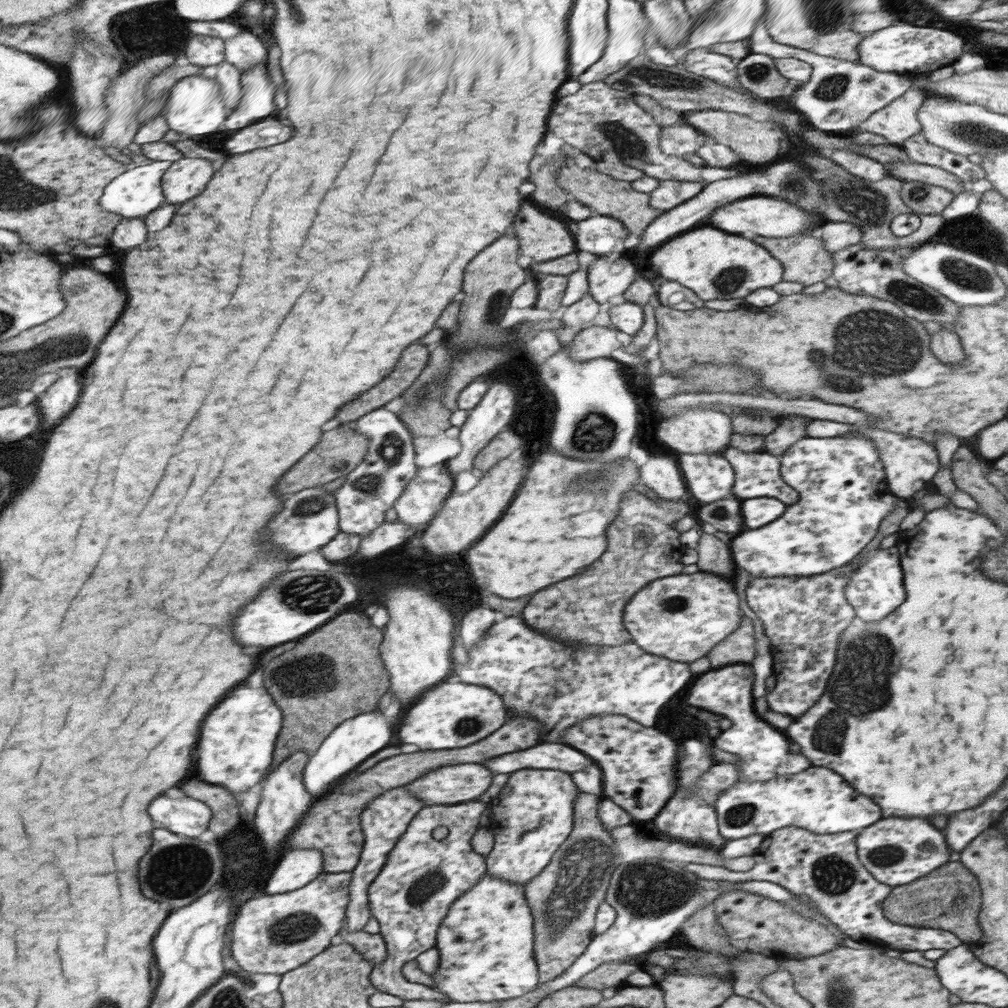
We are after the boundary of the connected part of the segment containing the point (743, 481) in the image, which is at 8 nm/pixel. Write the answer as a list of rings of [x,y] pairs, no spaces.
[[[729,448],[723,454],[735,476],[735,484],[731,492],[741,498],[757,498],[757,496],[776,498],[786,506],[795,504],[798,494],[787,486],[779,474],[779,462],[775,456],[757,454],[757,452],[743,452],[737,448]]]

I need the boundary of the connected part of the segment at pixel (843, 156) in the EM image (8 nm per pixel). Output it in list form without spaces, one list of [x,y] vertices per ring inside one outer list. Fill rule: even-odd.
[[[831,150],[831,160],[835,164],[839,164],[843,170],[847,170],[849,174],[861,178],[861,180],[869,180],[871,182],[881,180],[886,174],[879,162],[873,162],[869,158],[857,156],[853,150]]]

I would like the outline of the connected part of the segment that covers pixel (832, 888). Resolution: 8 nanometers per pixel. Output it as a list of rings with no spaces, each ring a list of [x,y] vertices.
[[[785,826],[763,838],[752,853],[754,866],[747,872],[733,872],[711,864],[689,862],[680,865],[701,880],[729,883],[764,881],[777,884],[791,894],[813,900],[817,910],[825,914],[844,936],[870,943],[880,950],[891,948],[901,952],[923,952],[933,948],[949,950],[961,945],[961,939],[952,932],[931,927],[898,925],[884,915],[881,902],[886,900],[891,887],[875,880],[870,871],[859,862],[858,848],[855,846],[857,833],[859,829],[835,834],[813,834],[797,826]]]

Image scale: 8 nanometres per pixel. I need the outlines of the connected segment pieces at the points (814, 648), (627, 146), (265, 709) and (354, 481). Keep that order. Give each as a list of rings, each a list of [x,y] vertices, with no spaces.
[[[875,549],[861,554],[853,563],[843,565],[837,569],[828,570],[826,573],[813,575],[791,575],[773,577],[753,577],[745,588],[745,604],[753,611],[753,614],[761,620],[763,634],[770,642],[770,654],[772,655],[772,672],[775,674],[773,688],[765,694],[767,708],[777,714],[785,714],[792,720],[805,715],[809,706],[813,706],[819,696],[823,694],[833,666],[835,666],[835,648],[839,634],[851,624],[855,617],[854,607],[847,603],[843,597],[843,590],[851,578],[851,574],[870,560],[875,554]]]
[[[603,81],[589,82],[579,87],[575,94],[561,97],[553,110],[551,110],[551,122],[547,122],[547,130],[561,138],[565,144],[569,144],[574,150],[587,154],[593,161],[621,162],[625,166],[640,170],[643,175],[661,180],[679,180],[679,182],[699,182],[705,185],[701,178],[701,166],[694,166],[685,159],[667,155],[662,152],[658,139],[661,137],[661,127],[653,122],[653,119],[643,109],[637,106],[633,100],[634,95],[619,88],[611,88]]]
[[[241,684],[219,704],[205,720],[203,738],[199,740],[197,766],[199,778],[207,783],[227,787],[240,804],[239,795],[259,784],[271,772],[279,735],[284,726],[284,714],[267,687],[253,688]]]
[[[383,406],[353,421],[351,426],[370,442],[367,443],[367,453],[363,460],[347,473],[346,481],[334,492],[342,531],[363,538],[384,521],[385,512],[393,506],[394,500],[399,498],[403,488],[411,482],[417,467],[413,463],[415,453],[412,436],[398,417],[385,410]]]

